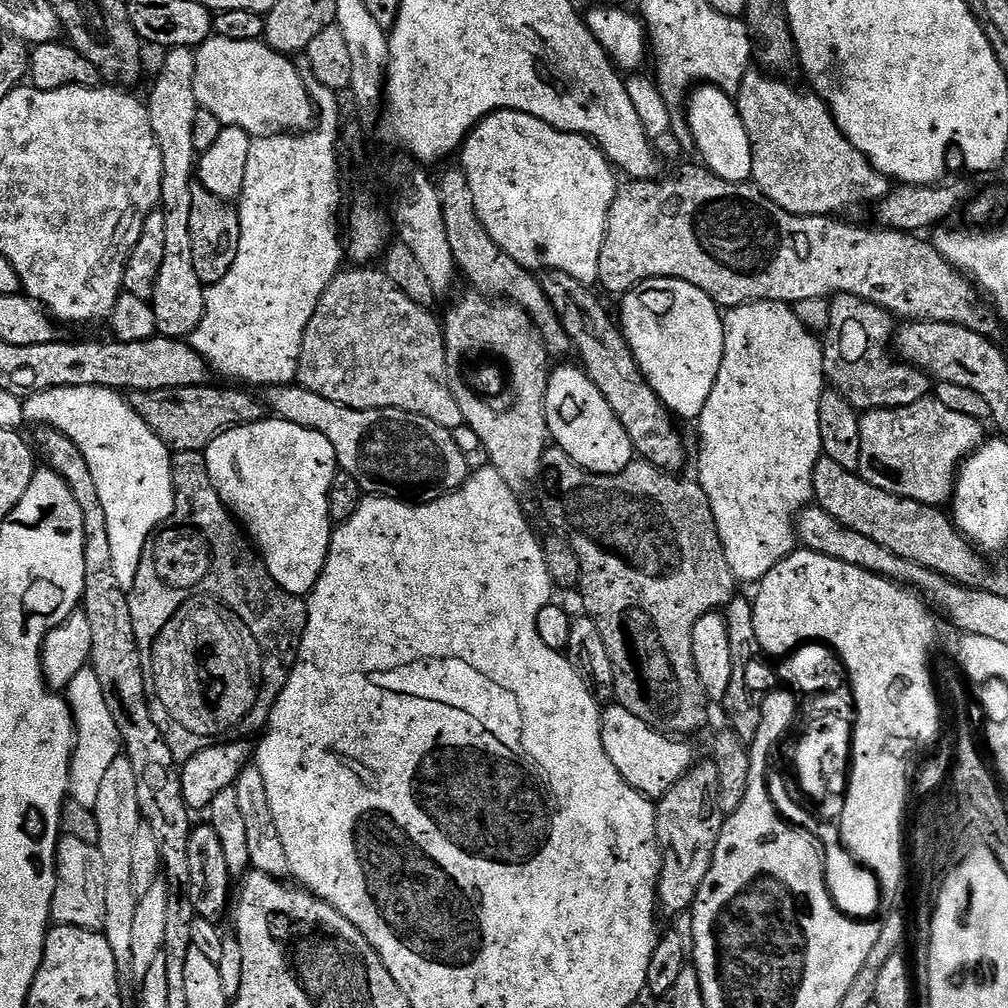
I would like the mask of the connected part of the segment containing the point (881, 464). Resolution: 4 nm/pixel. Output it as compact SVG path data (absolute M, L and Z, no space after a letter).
M925 398L914 402L909 408L878 408L868 410L860 417L862 434L862 458L859 476L870 486L886 490L895 496L901 496L914 502L944 506L953 499L956 486L956 473L961 463L968 459L986 439L986 433L975 416L958 414L935 398Z

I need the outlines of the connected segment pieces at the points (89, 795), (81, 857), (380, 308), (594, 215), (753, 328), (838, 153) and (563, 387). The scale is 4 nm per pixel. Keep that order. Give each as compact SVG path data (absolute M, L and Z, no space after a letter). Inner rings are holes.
M90 666L80 670L68 683L66 699L77 727L76 745L69 764L69 795L71 799L90 808L98 800L98 793L107 769L114 759L122 754L123 740L110 706L106 703L105 694L102 693L98 676Z
M73 838L61 839L56 846L56 889L50 901L50 916L56 924L69 924L75 928L91 928L93 930L103 929L104 915L108 908L104 905L104 861L95 847L87 845L86 842Z
M376 266L352 267L356 268L345 267L337 272L326 294L322 294L318 310L314 310L314 318L310 318L310 326L306 326L300 364L296 368L296 380L300 387L344 408L363 412L392 408L429 425L463 429L462 410L452 393L441 321L437 317L435 320L423 308L425 305L421 301L409 298L388 277L387 271L380 269L379 272Z
M501 110L480 121L468 133L468 138L459 149L458 156L462 158L460 166L467 174L467 181L470 182L470 190L472 196L474 196L474 206L475 210L478 211L479 221L486 227L486 232L490 234L490 238L498 243L504 253L514 258L519 265L531 272L539 271L537 269L541 267L540 269L545 268L549 271L568 273L576 280L585 279L587 262L590 261L594 264L599 261L601 246L605 242L605 230L608 228L610 206L613 205L616 191L620 187L618 181L616 181L615 167L593 141L586 136L579 136L577 132L560 132L554 126L550 126L530 114Z
M759 300L753 304L743 304L737 308L729 308L723 313L724 322L724 353L722 366L718 370L718 378L706 404L698 417L700 424L700 461L696 468L700 471L698 483L706 494L712 517L716 523L716 533L720 535L720 544L724 547L724 557L730 566L732 575L737 581L753 580L759 582L778 562L782 562L791 552L797 551L798 537L794 517L801 510L813 503L812 483L814 482L814 466L823 453L822 434L818 422L818 406L820 396L826 390L824 374L824 350L821 341L798 318L795 307L791 304L779 304L776 300Z
M749 70L742 78L742 86L734 94L736 109L746 126L752 147L751 183L760 195L774 202L782 210L795 216L830 216L860 208L863 204L875 205L890 191L890 181L861 154L836 124L832 111L821 96L811 90L799 92L784 78L777 78L767 71Z
M575 363L568 364L565 368L551 369L548 378L548 389L545 398L545 416L548 419L548 434L554 441L555 447L559 448L565 457L573 460L577 469L583 470L596 478L607 478L610 474L618 474L626 470L626 466L634 459L634 449L628 431L618 422L614 410L610 410L610 402L594 386L594 382L584 371L583 367Z

